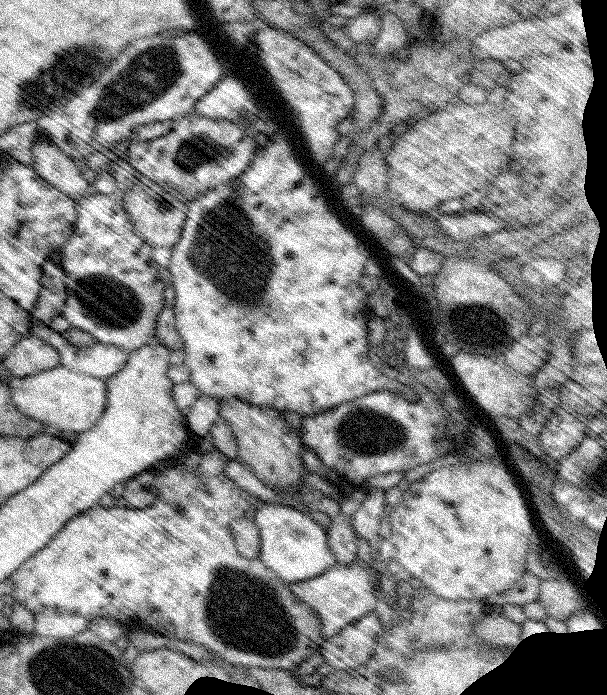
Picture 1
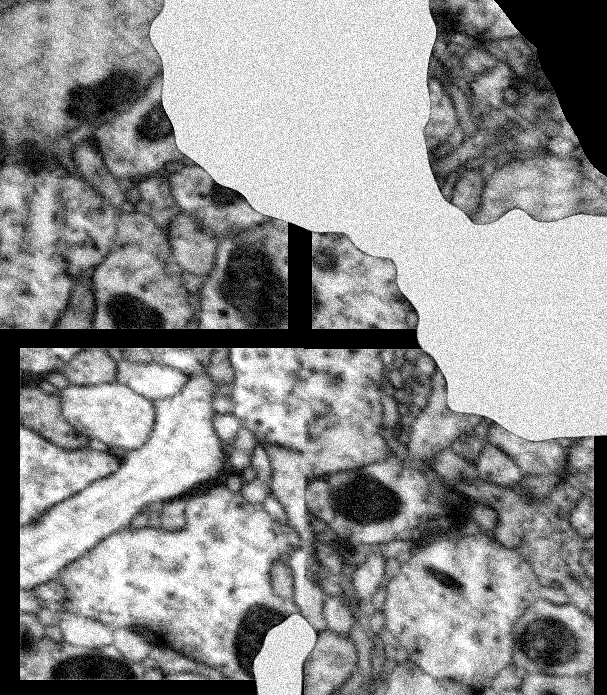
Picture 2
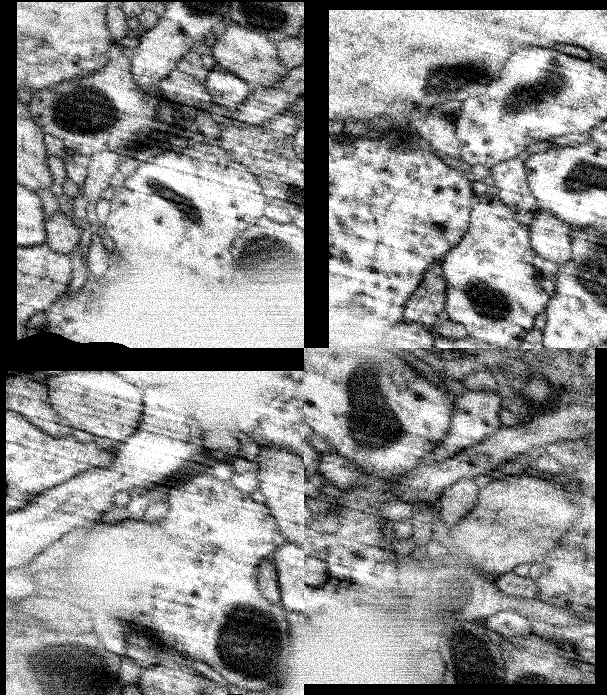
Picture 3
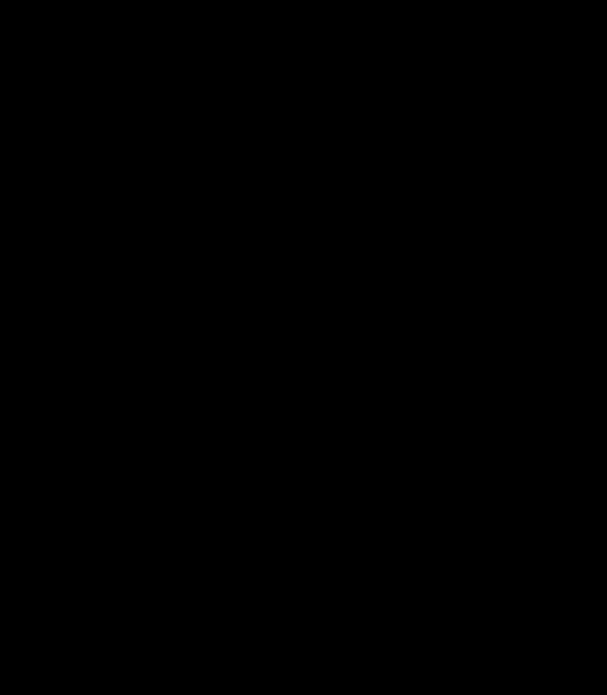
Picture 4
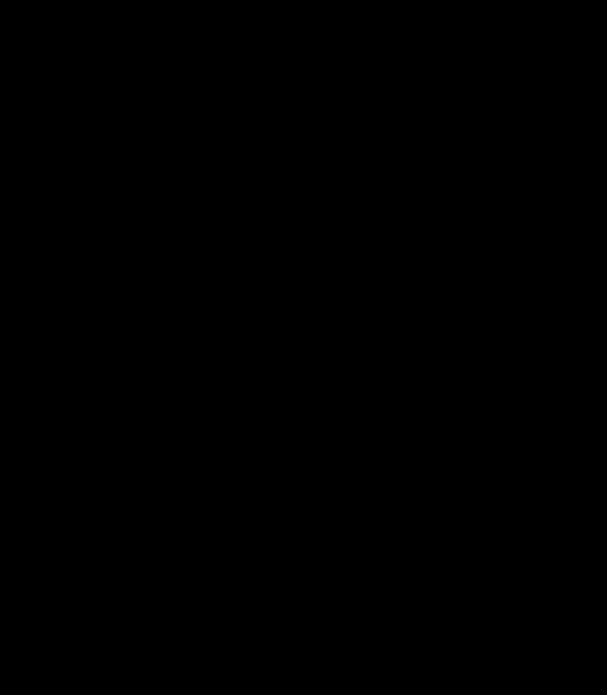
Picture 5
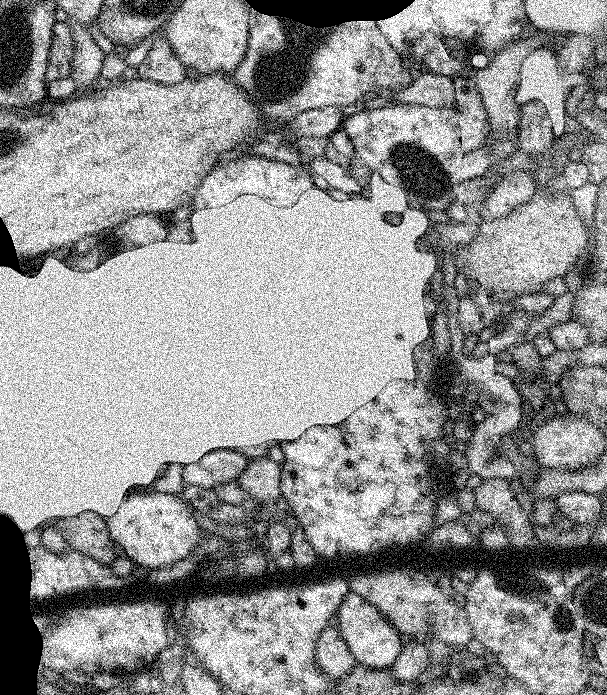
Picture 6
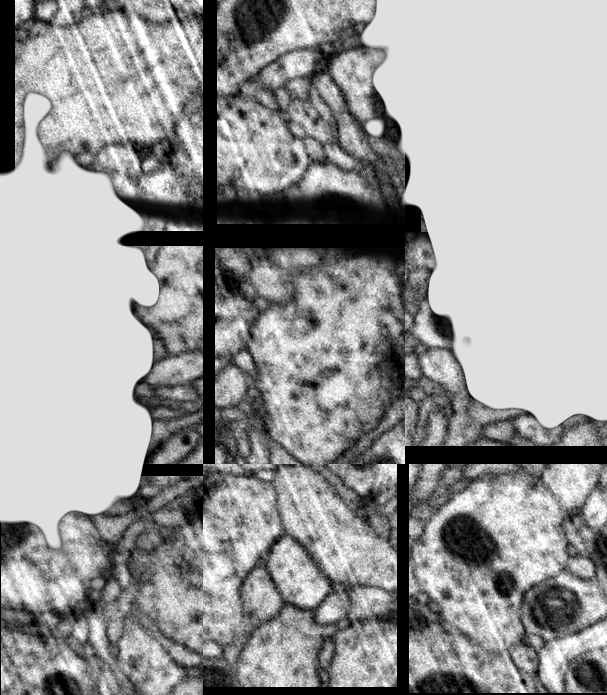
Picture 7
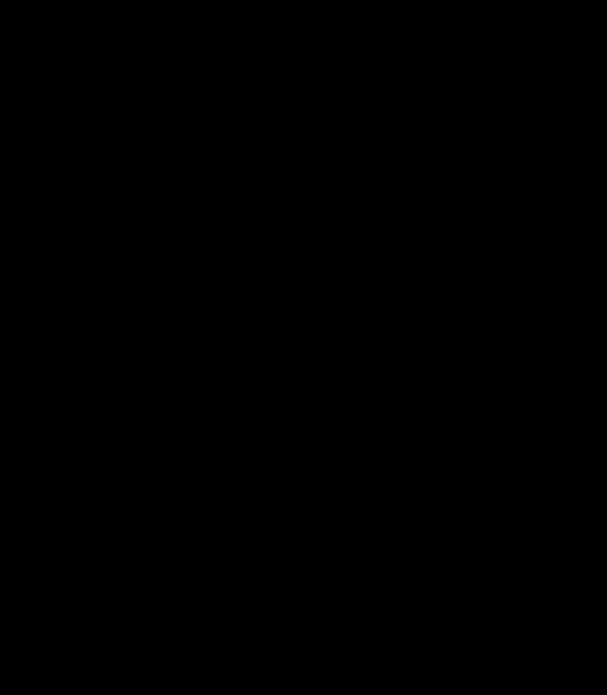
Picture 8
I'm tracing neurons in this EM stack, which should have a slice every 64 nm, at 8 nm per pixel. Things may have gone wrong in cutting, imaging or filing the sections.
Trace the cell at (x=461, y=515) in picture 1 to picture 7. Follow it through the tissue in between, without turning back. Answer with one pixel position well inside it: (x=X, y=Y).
(x=478, y=556)

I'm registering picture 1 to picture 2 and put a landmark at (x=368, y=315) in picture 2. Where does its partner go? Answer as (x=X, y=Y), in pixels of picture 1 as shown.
(x=324, y=269)

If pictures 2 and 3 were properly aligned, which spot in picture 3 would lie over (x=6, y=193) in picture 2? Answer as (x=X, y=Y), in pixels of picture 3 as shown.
(x=360, y=168)

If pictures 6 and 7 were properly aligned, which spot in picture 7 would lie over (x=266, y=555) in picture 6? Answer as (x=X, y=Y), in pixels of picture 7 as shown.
(x=223, y=449)

